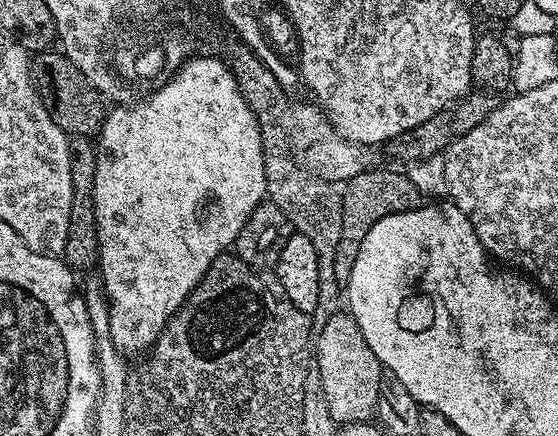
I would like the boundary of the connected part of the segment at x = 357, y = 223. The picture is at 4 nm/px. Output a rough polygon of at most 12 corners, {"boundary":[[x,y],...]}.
{"boundary":[[373,167],[343,184],[333,268],[344,287],[368,230],[421,206],[401,170]]}

